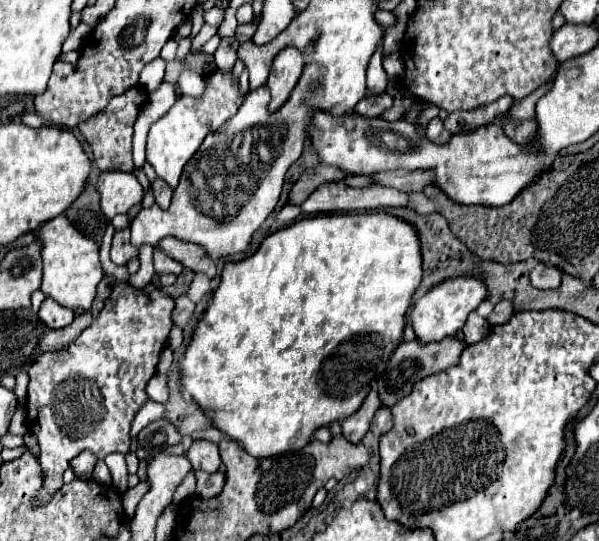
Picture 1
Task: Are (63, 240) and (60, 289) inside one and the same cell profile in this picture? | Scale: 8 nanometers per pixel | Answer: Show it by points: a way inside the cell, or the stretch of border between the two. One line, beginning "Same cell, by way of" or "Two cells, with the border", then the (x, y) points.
Same cell, by way of (66, 270)

